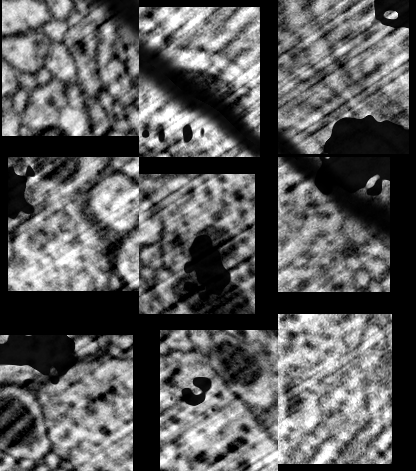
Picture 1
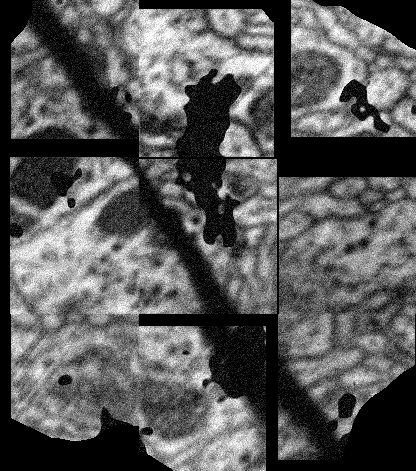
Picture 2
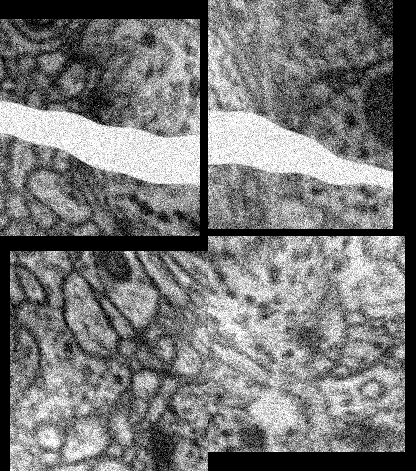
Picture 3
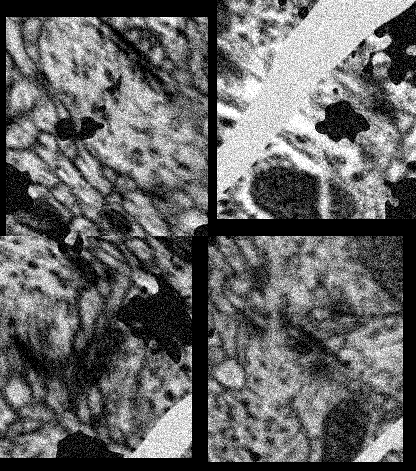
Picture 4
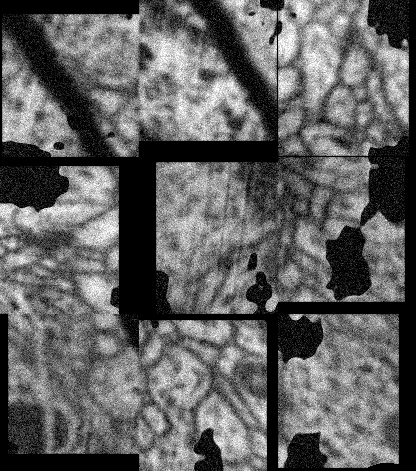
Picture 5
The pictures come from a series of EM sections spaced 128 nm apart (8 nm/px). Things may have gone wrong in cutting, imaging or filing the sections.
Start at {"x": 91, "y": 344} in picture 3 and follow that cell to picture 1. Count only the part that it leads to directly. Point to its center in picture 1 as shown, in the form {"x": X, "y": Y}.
{"x": 119, "y": 203}

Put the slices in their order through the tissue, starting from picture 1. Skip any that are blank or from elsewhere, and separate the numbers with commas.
1, 2, 4, 5, 3

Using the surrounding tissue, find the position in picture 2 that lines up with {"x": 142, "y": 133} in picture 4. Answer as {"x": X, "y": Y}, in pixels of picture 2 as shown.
{"x": 310, "y": 281}

